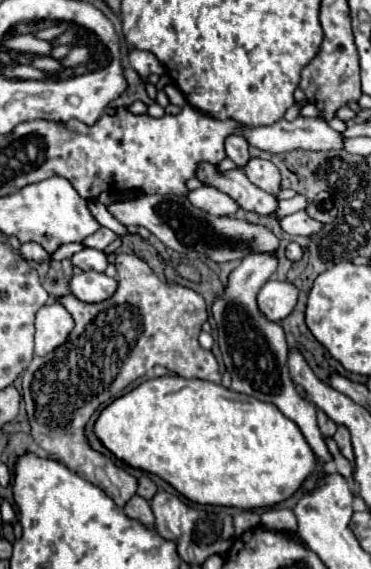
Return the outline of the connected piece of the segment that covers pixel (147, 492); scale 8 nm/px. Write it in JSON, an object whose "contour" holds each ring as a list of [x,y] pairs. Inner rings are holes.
{"contour":[[[140,476],[138,478],[138,490],[136,490],[136,494],[140,494],[146,500],[152,500],[152,496],[156,494],[156,490],[158,490],[156,484],[148,476]]]}

